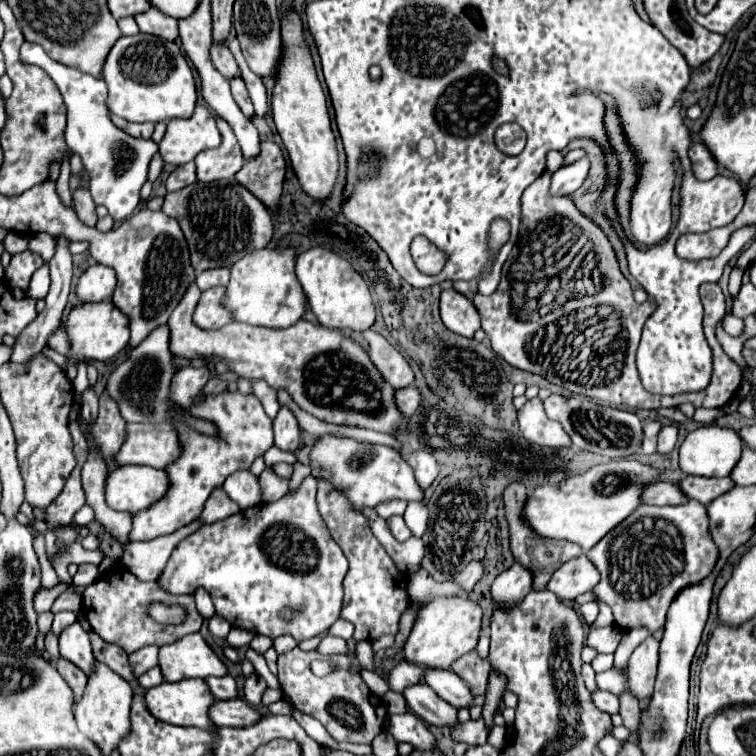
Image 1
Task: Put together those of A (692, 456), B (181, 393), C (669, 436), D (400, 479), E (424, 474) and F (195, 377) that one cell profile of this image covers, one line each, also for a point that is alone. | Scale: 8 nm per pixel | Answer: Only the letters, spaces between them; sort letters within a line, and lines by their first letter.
A
B F
C
D
E

